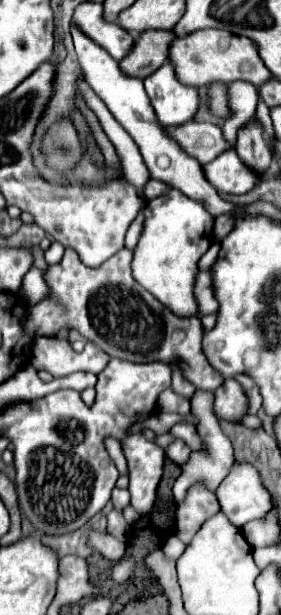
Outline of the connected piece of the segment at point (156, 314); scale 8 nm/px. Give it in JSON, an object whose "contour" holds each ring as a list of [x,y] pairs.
{"contour":[[[66,249],[62,261],[44,271],[44,281],[50,293],[38,305],[28,307],[26,317],[22,319],[24,331],[30,337],[40,337],[52,335],[62,327],[76,329],[110,357],[130,363],[170,363],[174,369],[182,369],[184,379],[188,379],[196,389],[218,389],[224,379],[208,365],[202,353],[200,319],[174,315],[156,297],[142,289],[132,279],[130,261],[132,251],[122,249],[104,265],[92,269],[84,267],[72,249]]]}

